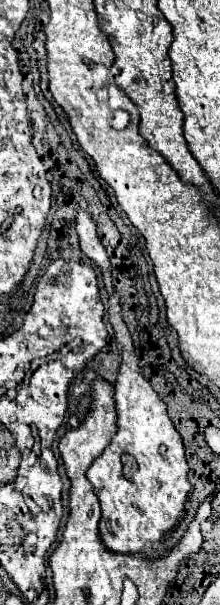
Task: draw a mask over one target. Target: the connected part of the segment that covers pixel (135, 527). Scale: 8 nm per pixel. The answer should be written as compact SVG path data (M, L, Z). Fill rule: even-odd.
M83 208L77 214L77 234L81 250L87 258L93 260L102 272L105 289L109 296L109 322L115 330L117 342L123 346L123 360L119 368L119 378L115 384L115 410L117 410L117 434L111 438L109 446L87 470L87 478L93 484L93 490L101 502L101 522L99 536L107 550L117 554L135 554L141 552L149 542L159 542L165 534L179 522L185 512L185 502L191 494L191 484L187 482L189 466L185 460L185 450L181 434L171 424L165 402L151 388L147 378L139 368L139 360L133 348L131 334L121 318L121 306L114 293L112 284L112 267L105 246L101 244L95 222L89 212ZM129 454L137 460L137 478L127 480L123 476L121 456Z

